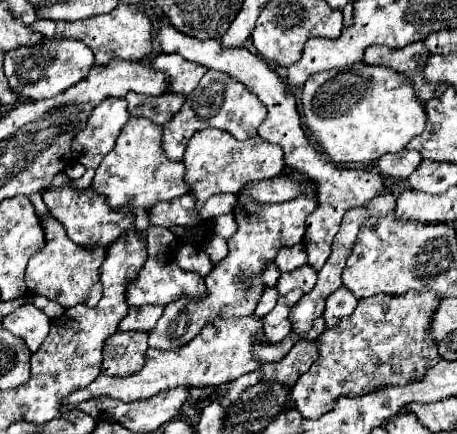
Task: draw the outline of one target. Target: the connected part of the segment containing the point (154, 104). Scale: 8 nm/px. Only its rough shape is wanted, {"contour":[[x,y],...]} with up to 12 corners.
{"contour":[[127,93],[129,115],[163,125],[183,105],[183,95]]}

